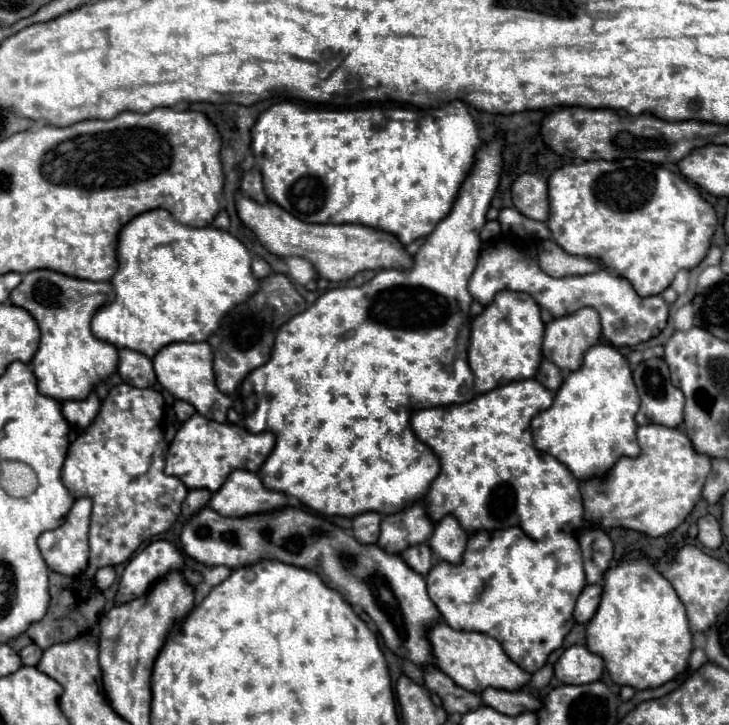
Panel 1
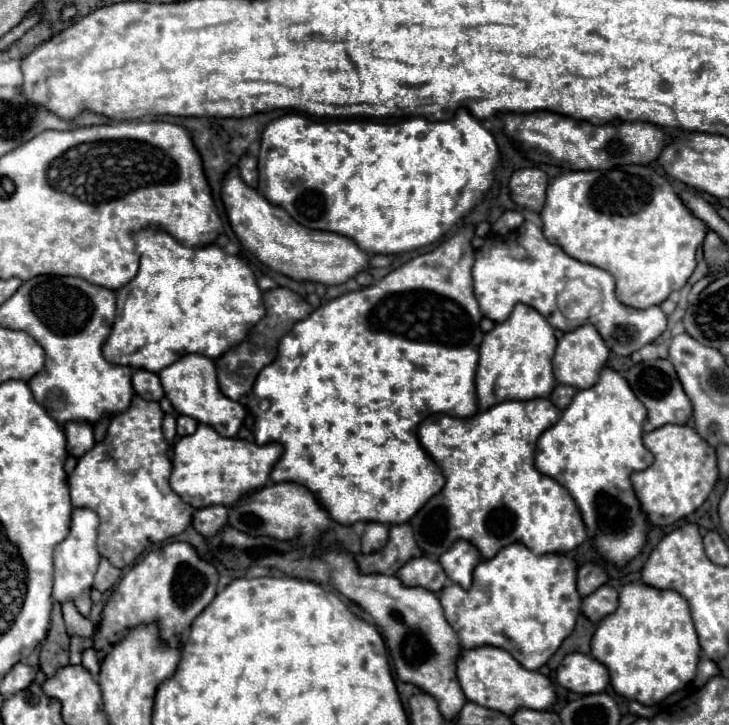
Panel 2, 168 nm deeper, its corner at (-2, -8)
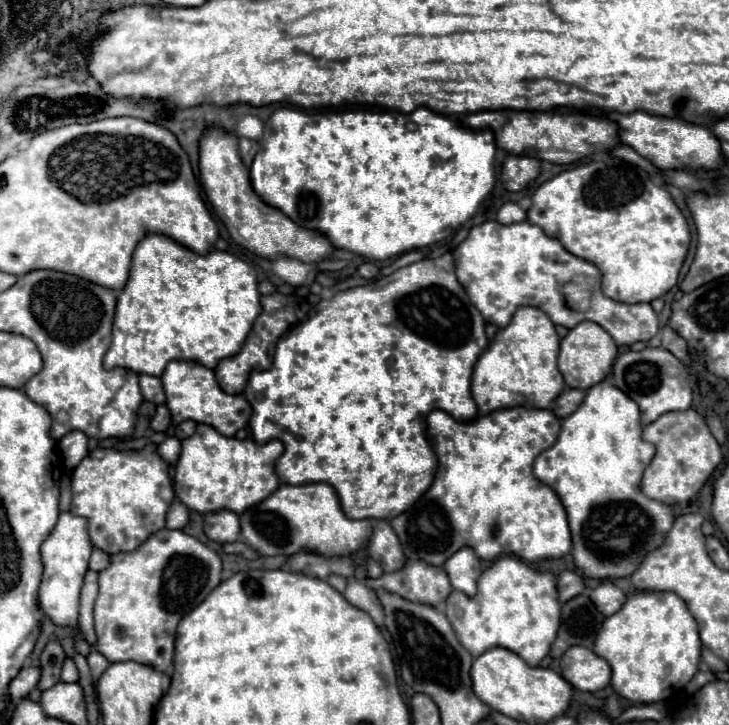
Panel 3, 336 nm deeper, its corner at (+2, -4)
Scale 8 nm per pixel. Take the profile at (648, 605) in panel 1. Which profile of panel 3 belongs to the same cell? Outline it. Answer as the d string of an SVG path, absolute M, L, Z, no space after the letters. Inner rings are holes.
M636 591L618 613L604 619L592 651L610 663L618 695L632 703L656 703L682 689L698 671L698 625L676 593Z

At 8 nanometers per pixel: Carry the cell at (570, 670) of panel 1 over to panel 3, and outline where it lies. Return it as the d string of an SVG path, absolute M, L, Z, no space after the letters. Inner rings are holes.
M572 647L560 659L562 677L580 691L600 691L610 683L610 665L586 647Z

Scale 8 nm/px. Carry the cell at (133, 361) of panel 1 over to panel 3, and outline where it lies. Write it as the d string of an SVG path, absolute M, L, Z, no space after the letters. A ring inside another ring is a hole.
M142 373L142 375L140 375L140 391L142 391L142 397L144 397L146 401L152 401L152 403L156 403L156 405L160 405L160 403L166 401L160 377Z

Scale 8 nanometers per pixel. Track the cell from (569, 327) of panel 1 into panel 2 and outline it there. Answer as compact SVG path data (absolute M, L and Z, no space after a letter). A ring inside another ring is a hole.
M582 325L576 331L566 333L558 341L556 355L554 355L556 381L562 385L578 387L578 389L588 389L588 385L594 385L596 377L600 377L600 369L606 367L608 355L610 355L610 349L606 347L606 343L600 337L600 333L596 331L596 327L594 325Z

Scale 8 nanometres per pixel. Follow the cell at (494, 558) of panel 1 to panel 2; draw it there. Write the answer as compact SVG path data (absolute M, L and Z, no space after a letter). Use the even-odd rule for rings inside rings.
M522 543L504 547L494 559L478 563L470 589L452 583L440 593L444 615L452 629L456 629L464 649L494 645L506 649L526 669L540 669L556 653L562 641L572 633L576 617L580 615L580 595L576 593L576 563L564 555L534 557Z

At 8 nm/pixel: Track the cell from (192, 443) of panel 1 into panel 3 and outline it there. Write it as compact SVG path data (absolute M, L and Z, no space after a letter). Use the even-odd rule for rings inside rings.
M198 425L194 435L182 441L182 451L174 467L174 491L176 497L192 511L210 513L228 509L242 513L244 509L264 501L278 485L274 463L282 455L284 445L280 441L268 441L258 445L250 439L234 439L216 433L210 425Z

